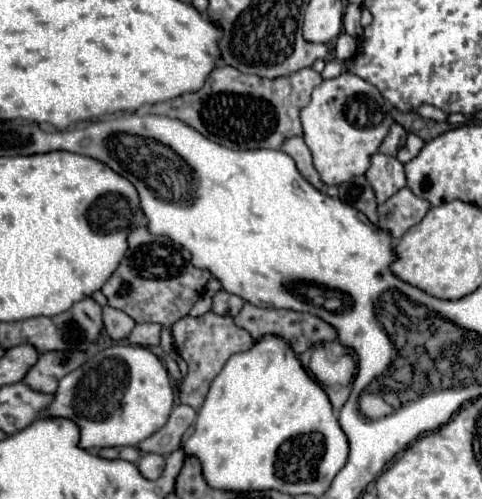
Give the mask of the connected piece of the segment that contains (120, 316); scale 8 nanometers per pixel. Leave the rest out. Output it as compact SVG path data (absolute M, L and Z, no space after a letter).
M111 305L103 307L103 323L105 323L107 333L115 341L125 339L131 333L131 329L135 327L135 321L127 313L121 313L119 309L113 309Z

